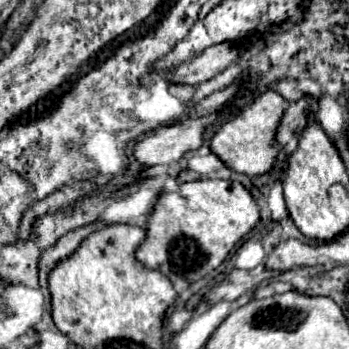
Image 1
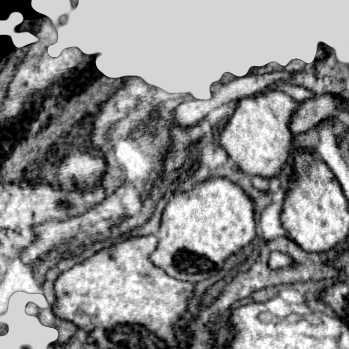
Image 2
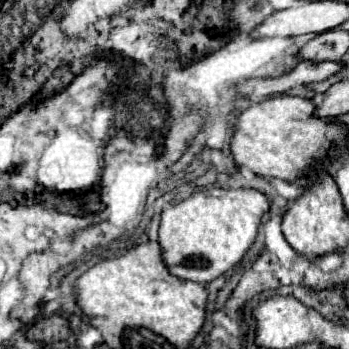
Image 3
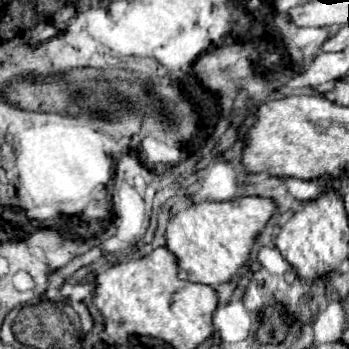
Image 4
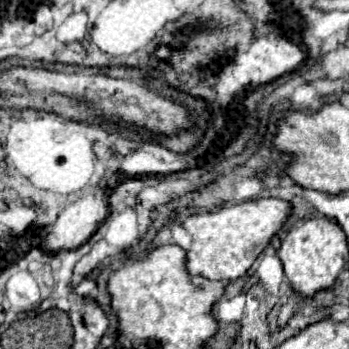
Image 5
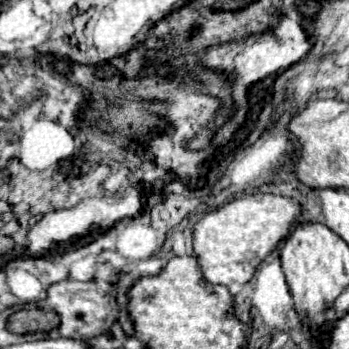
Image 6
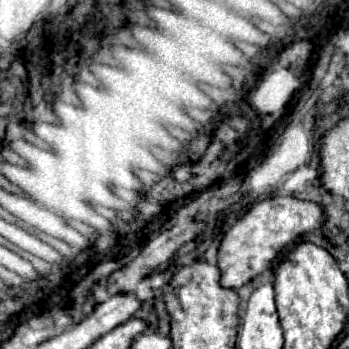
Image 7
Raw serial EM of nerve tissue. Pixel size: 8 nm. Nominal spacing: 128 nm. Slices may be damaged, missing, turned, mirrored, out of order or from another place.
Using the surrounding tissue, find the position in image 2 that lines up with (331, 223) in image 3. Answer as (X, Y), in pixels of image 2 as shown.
(331, 225)

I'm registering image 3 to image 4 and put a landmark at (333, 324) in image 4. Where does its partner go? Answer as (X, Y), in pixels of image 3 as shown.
(339, 320)

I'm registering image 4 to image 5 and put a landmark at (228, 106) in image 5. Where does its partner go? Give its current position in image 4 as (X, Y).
(228, 104)

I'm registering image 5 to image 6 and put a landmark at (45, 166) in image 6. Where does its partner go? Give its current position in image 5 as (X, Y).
(38, 160)

